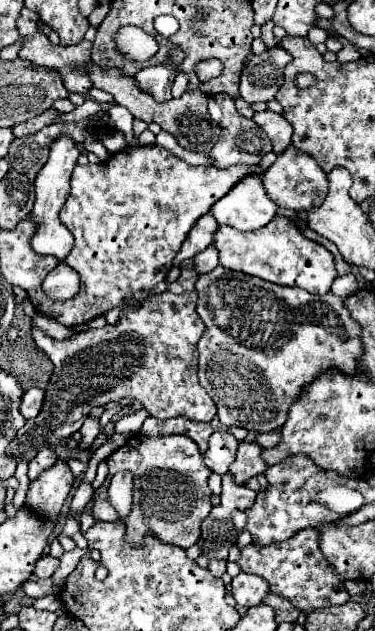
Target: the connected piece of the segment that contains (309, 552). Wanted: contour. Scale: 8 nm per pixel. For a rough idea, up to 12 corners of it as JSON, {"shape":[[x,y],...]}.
{"shape":[[319,529],[241,549],[243,573],[305,615],[351,599]]}

